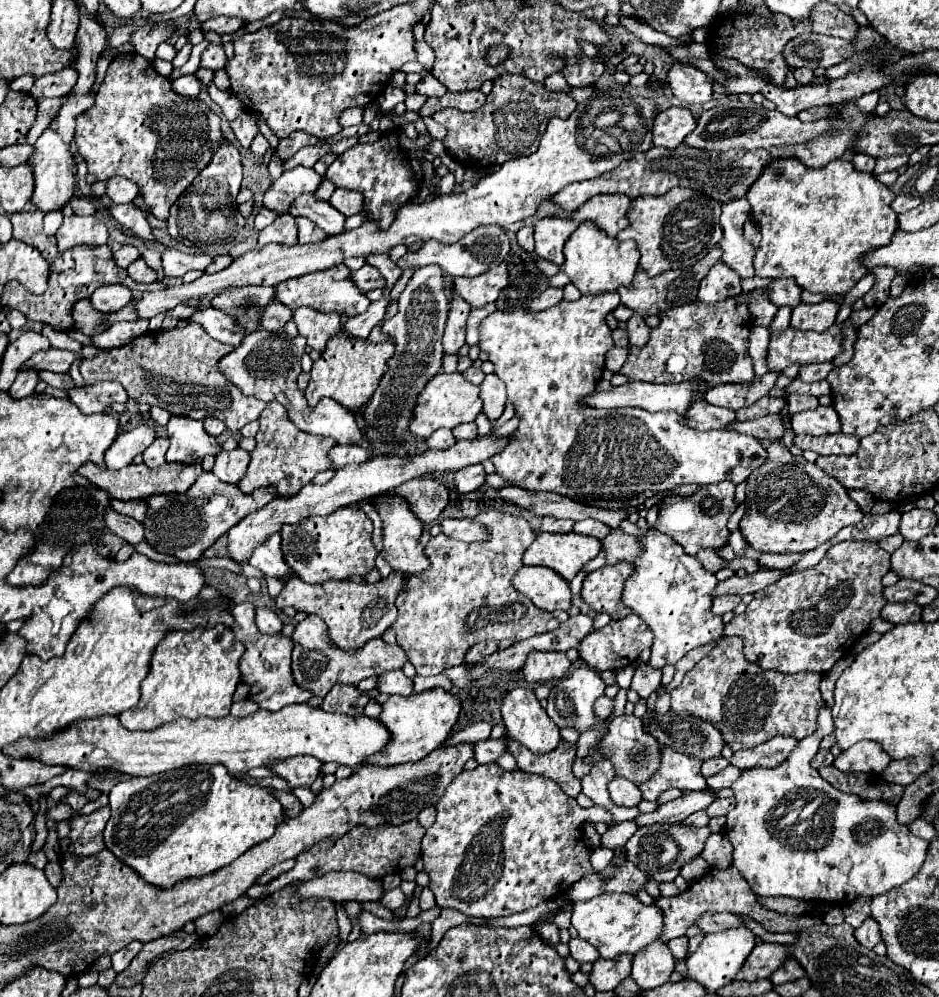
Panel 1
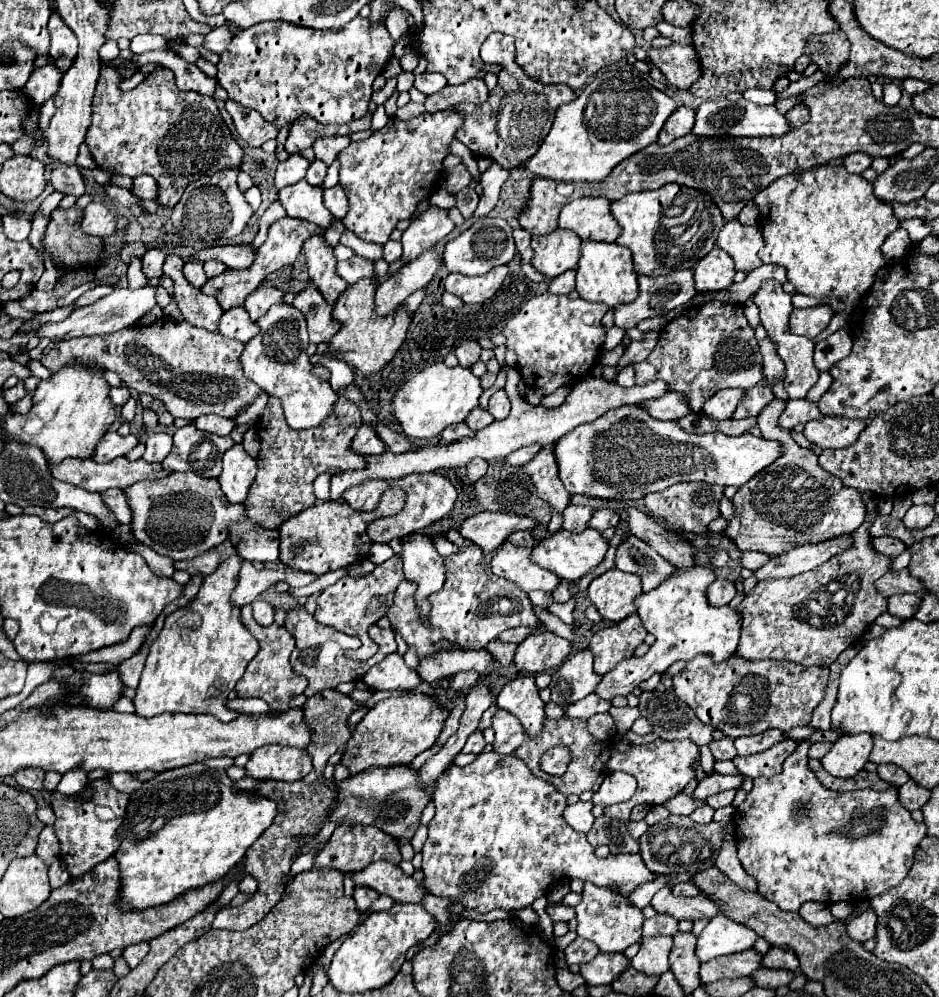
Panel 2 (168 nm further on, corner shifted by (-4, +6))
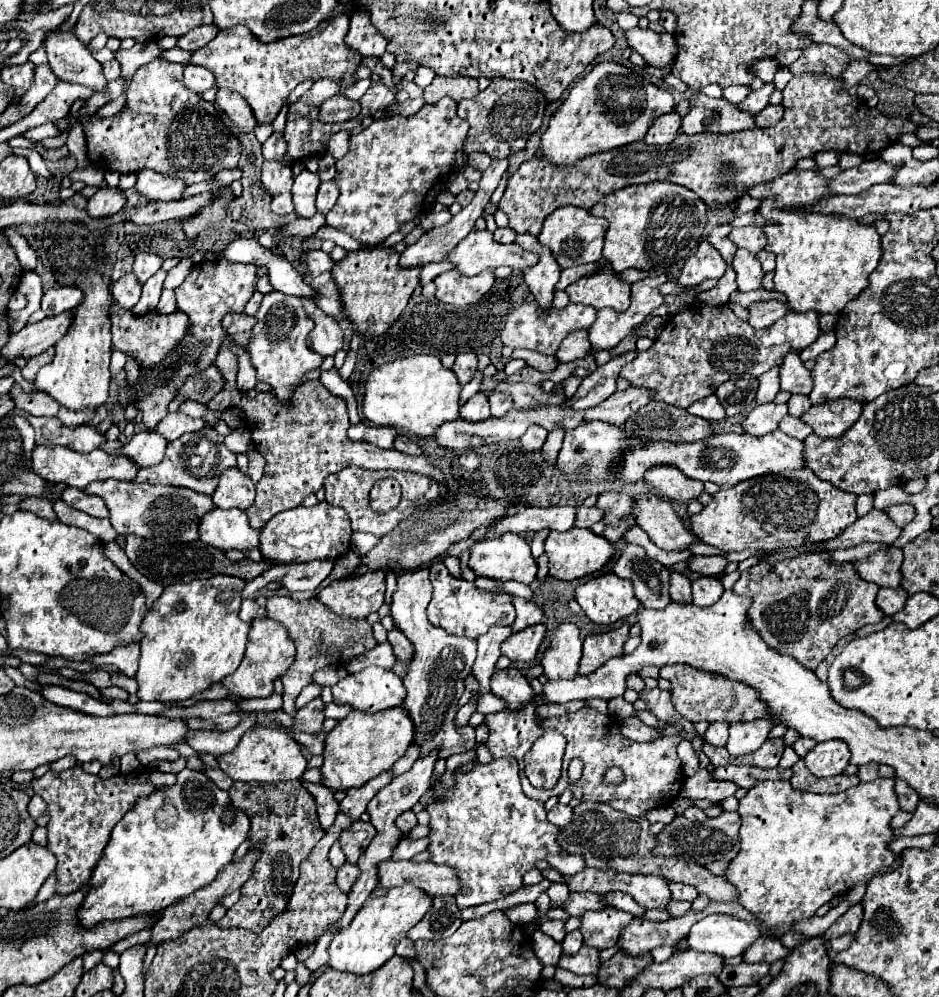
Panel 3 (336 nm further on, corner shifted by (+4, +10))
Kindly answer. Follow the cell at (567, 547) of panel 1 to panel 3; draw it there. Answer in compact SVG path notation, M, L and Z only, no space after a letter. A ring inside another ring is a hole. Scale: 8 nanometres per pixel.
M578 527L570 529L566 533L552 531L548 535L544 547L546 547L546 555L550 559L548 561L550 575L556 579L562 579L562 581L574 581L574 579L600 571L610 561L610 557L616 553L616 547L608 539L604 539L602 535L594 535L590 529L578 529Z

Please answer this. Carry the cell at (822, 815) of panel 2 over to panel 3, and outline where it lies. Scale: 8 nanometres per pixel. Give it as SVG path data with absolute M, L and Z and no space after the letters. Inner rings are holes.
M874 779L836 795L800 793L792 789L790 781L760 781L744 799L740 799L740 853L730 861L724 877L736 887L738 903L756 915L762 925L768 927L770 935L776 935L784 947L794 949L804 937L802 933L790 929L796 921L814 917L820 905L846 893L866 877L884 873L886 867L894 863L888 843L894 839L890 819L898 813L898 809L894 779Z

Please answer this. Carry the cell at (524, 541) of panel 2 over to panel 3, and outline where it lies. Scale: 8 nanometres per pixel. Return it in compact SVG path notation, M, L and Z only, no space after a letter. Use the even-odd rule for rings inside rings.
M432 563L430 581L434 593L428 605L428 621L436 627L442 627L447 633L476 639L484 635L492 625L512 625L516 619L512 597L508 593L496 595L484 589L476 589L474 583L452 577L444 567L444 563Z

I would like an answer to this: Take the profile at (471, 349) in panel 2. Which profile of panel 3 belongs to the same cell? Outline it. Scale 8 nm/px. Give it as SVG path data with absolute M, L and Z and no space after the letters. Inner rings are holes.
M460 353L460 355L456 357L456 363L454 363L452 371L456 373L458 381L460 381L462 385L466 385L468 381L474 379L474 375L476 375L476 371L478 371L478 369L476 369L476 355L474 355L474 353Z

